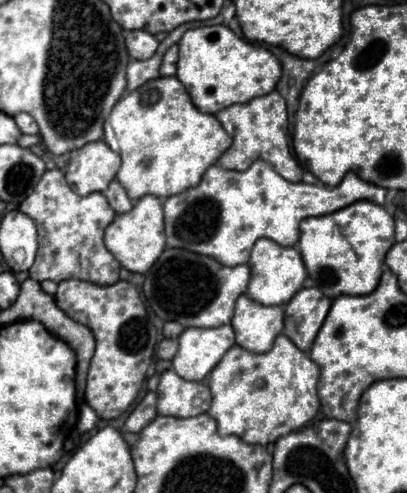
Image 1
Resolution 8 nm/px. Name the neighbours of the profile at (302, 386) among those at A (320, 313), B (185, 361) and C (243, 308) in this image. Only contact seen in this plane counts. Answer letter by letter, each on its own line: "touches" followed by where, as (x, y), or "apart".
A: touches (294, 343)
B: touches (219, 361)
C: touches (258, 352)

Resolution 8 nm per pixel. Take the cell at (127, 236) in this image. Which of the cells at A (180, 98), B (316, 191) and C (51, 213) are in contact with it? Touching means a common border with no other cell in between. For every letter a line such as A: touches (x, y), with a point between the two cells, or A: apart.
A: touches (151, 195)
B: touches (164, 223)
C: touches (106, 246)

